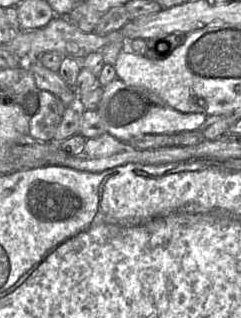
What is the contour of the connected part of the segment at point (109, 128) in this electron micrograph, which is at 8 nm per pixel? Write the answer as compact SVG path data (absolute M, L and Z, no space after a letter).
M118 78L103 87L102 98L96 111L104 122L105 132L122 142L128 142L131 138L142 134L176 134L196 131L208 117L203 112L180 112L150 90L127 85Z

